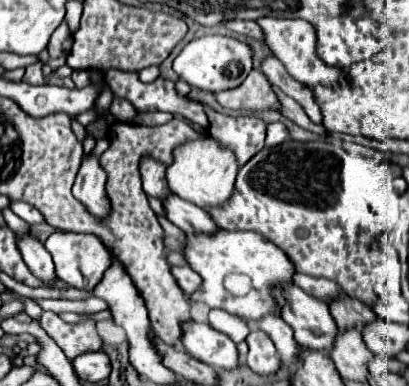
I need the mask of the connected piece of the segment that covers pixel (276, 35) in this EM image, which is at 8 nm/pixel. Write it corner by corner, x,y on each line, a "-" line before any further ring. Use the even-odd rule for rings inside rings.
260,18
256,24
262,28
264,42
274,52
274,56
284,64
288,74
310,86
310,84
330,84
330,80
338,80
338,72
342,68
326,68
322,60
314,56
314,26
306,20
280,20
280,18

